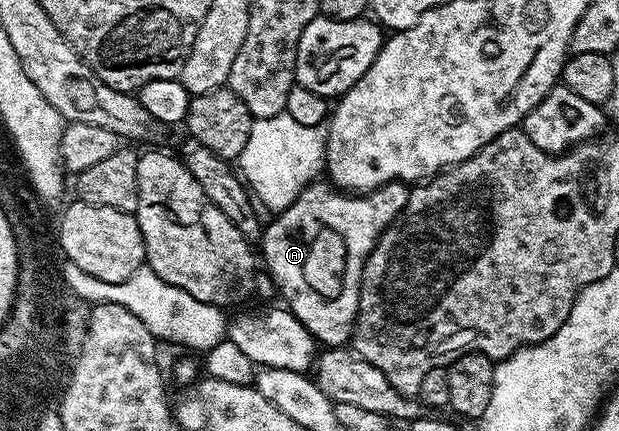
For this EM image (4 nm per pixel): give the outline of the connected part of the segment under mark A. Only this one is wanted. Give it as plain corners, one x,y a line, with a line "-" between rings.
392,180
390,184
384,184
373,189
372,192
364,194
350,194
345,190
338,190
332,183
314,182
309,187
304,188
299,194
299,198
295,198
295,202
291,202
291,206
287,206
283,211
276,213
273,221
264,225
259,241
259,256
265,259
263,264
264,271
269,273
273,279
274,286
277,288
280,299
285,299
284,303
288,310
293,312
295,318
299,320
312,334
317,342
330,348
340,348
350,343
353,326
357,323
357,311
359,310
359,294
361,293
361,279
363,278
363,270
365,269
365,260
371,254
371,250
376,246
377,239
390,228
392,224
399,218
399,214
407,206
407,198
409,197
411,188
408,183

